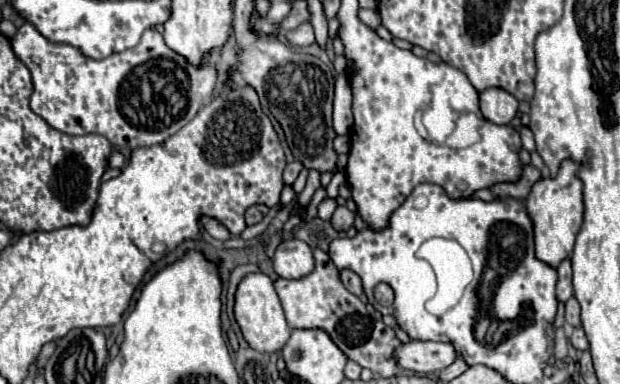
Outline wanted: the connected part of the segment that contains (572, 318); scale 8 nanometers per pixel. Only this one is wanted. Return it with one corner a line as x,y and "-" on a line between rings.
569,298
567,304
565,304
565,322
571,324
571,326
581,326
581,320
579,320
579,302
577,298

